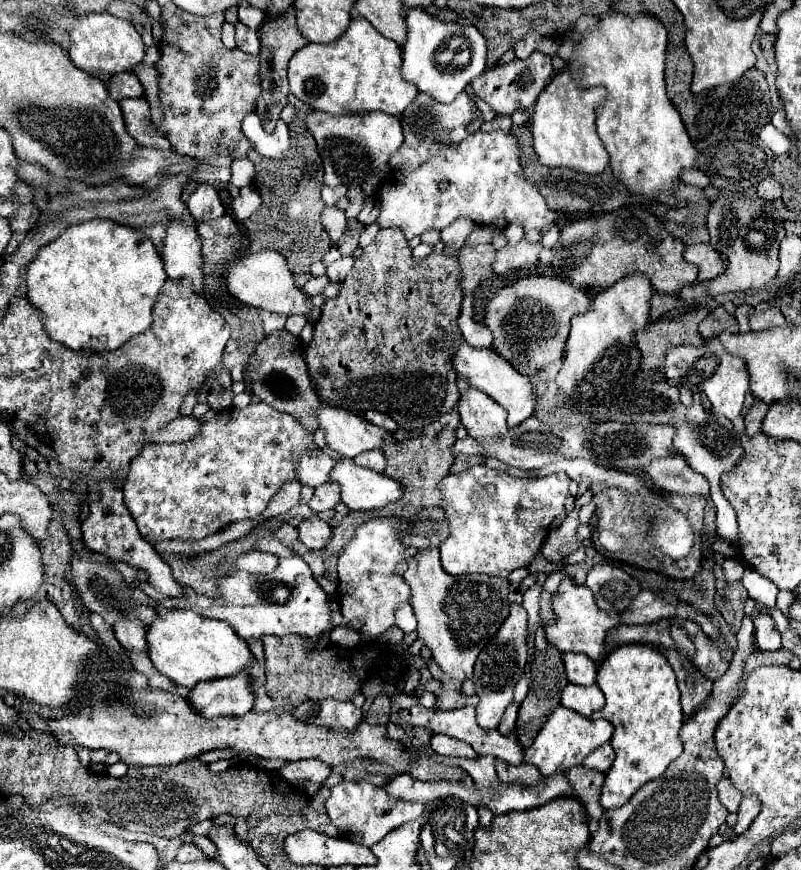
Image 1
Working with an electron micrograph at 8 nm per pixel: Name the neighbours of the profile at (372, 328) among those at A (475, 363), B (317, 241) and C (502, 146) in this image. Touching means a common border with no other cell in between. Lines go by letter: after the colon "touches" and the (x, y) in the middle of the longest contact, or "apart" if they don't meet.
A: touches (449, 357)
B: apart
C: touches (397, 228)

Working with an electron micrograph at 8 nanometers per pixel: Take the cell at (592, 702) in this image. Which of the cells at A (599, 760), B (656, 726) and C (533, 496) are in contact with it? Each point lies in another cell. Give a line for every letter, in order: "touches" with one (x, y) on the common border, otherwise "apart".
A: apart
B: touches (604, 699)
C: apart

